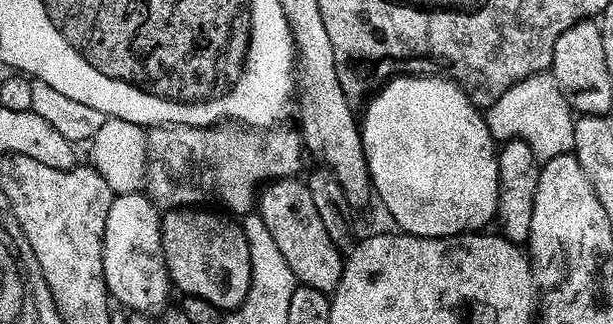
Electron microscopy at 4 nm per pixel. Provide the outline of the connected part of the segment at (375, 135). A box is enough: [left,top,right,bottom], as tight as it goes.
[359,75,501,237]

